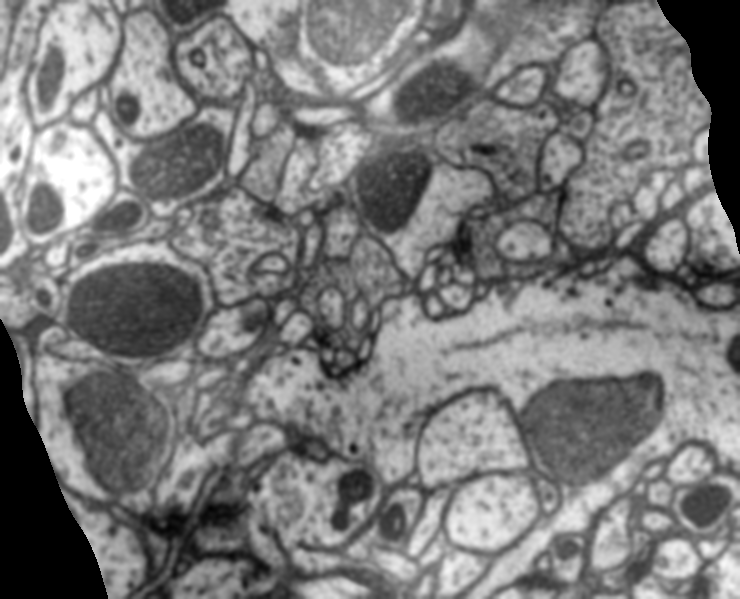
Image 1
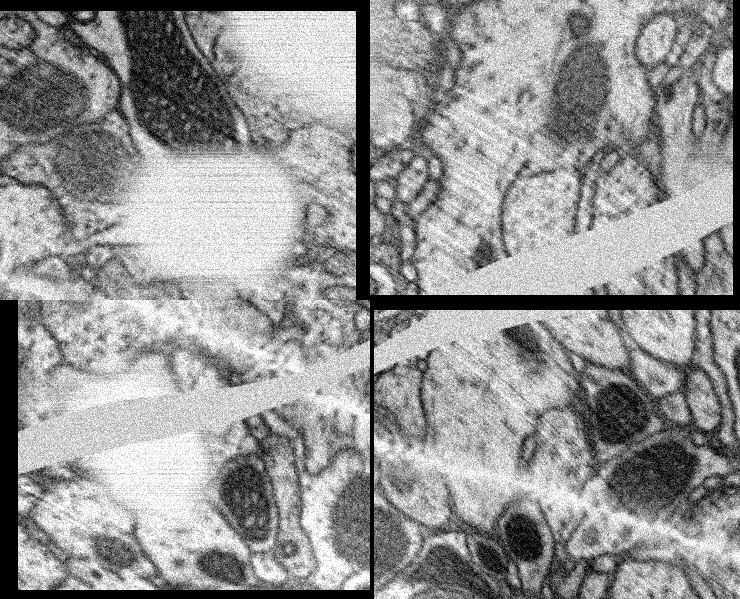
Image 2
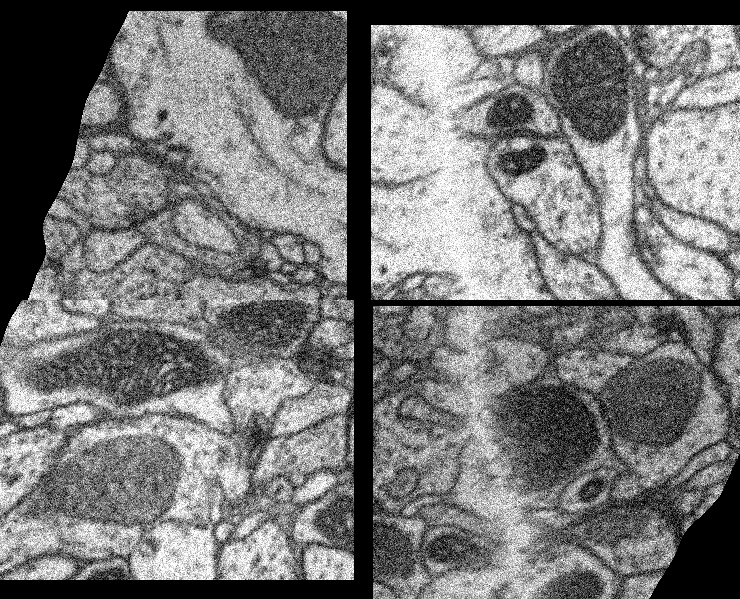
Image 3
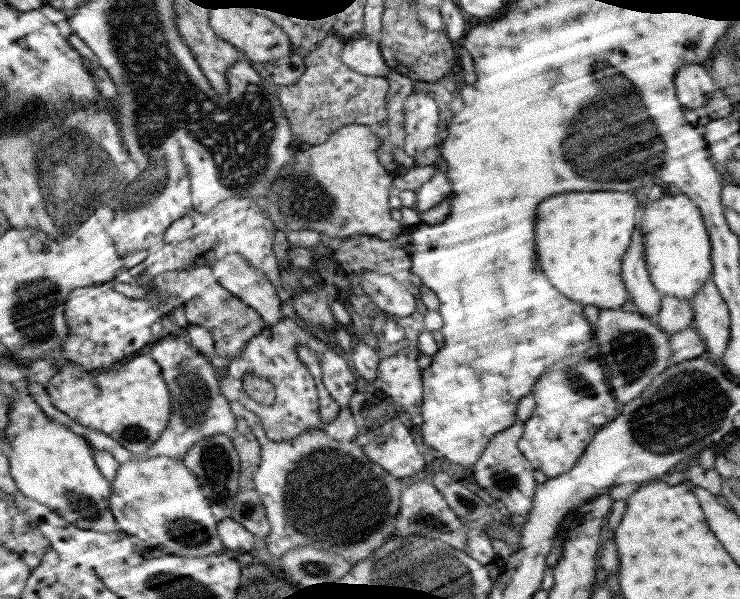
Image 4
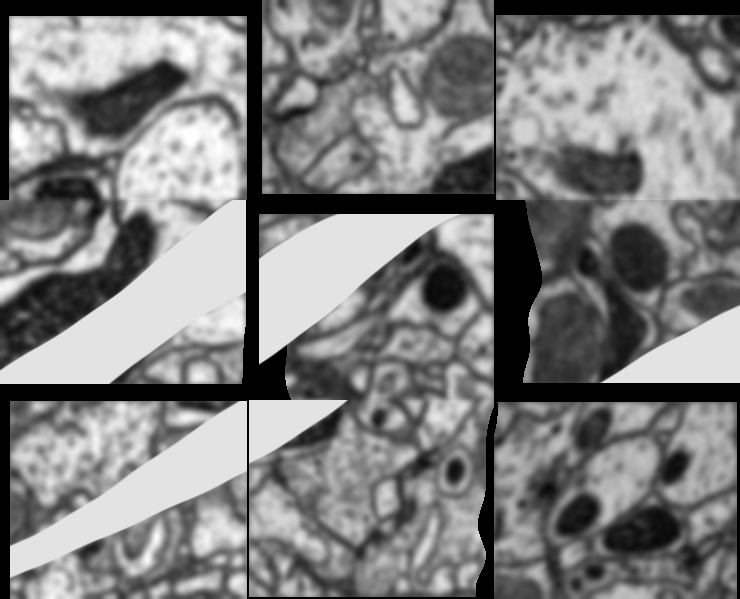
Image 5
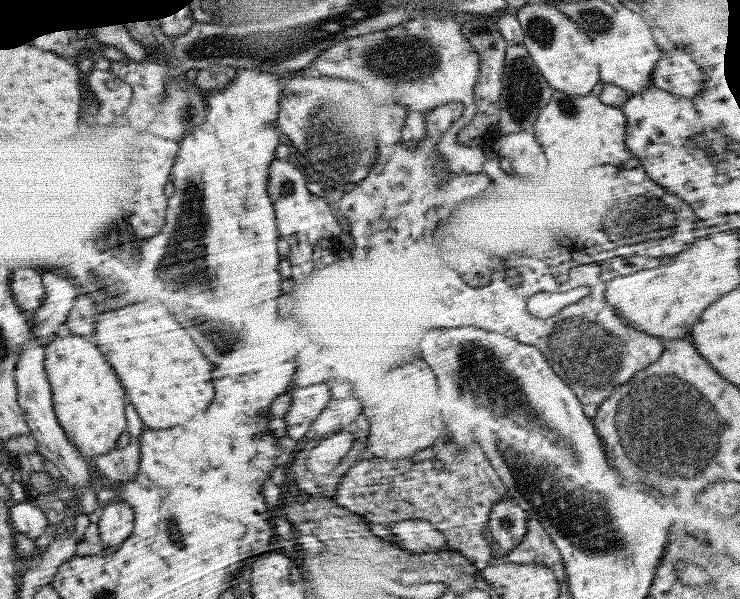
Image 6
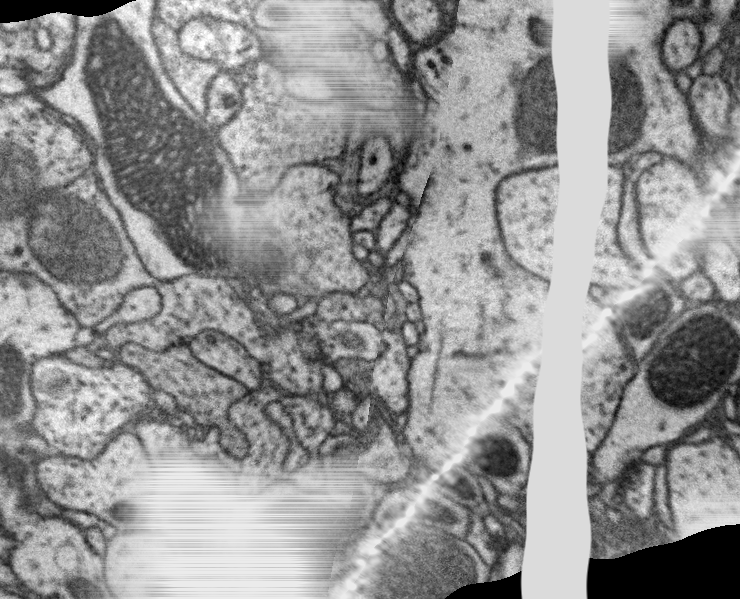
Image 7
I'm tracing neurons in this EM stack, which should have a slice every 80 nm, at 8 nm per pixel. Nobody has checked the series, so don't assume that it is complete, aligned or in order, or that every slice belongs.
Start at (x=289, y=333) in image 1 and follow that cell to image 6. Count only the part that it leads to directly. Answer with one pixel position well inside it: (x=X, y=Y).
(x=297, y=215)

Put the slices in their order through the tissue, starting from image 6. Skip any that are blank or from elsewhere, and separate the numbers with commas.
6, 5, 2, 7, 4, 3, 1

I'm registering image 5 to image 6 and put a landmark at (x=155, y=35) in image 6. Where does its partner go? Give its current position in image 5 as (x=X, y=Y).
(x=343, y=333)

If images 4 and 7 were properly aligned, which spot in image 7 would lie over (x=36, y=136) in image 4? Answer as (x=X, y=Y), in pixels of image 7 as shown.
(x=17, y=195)

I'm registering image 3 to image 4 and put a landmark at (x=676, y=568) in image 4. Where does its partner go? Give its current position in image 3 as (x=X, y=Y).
(x=737, y=160)

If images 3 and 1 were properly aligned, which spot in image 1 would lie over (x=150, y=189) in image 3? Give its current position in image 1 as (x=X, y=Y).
(x=576, y=237)

